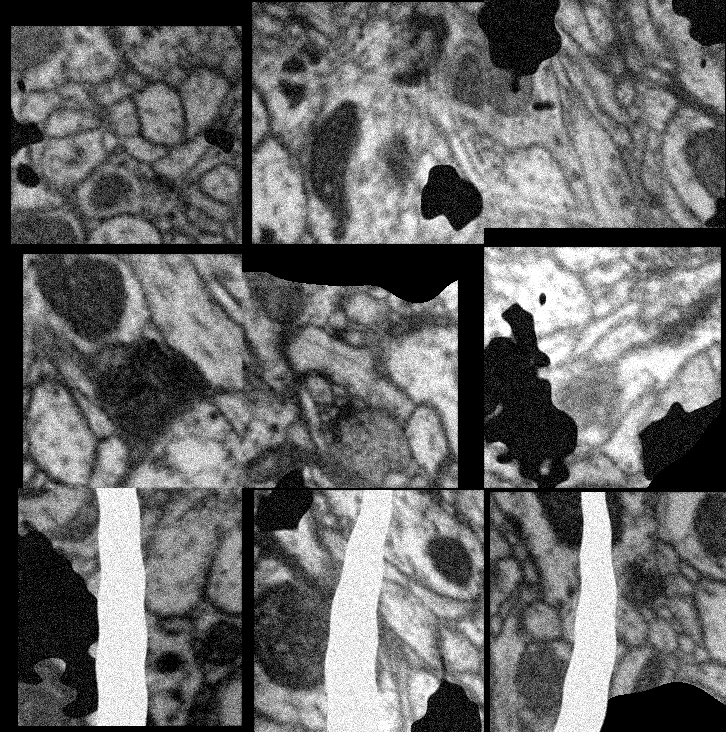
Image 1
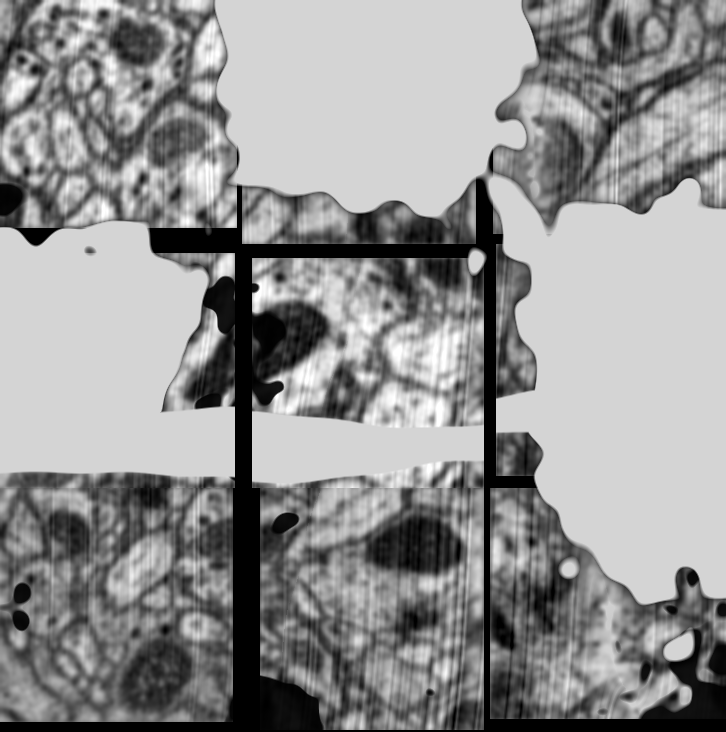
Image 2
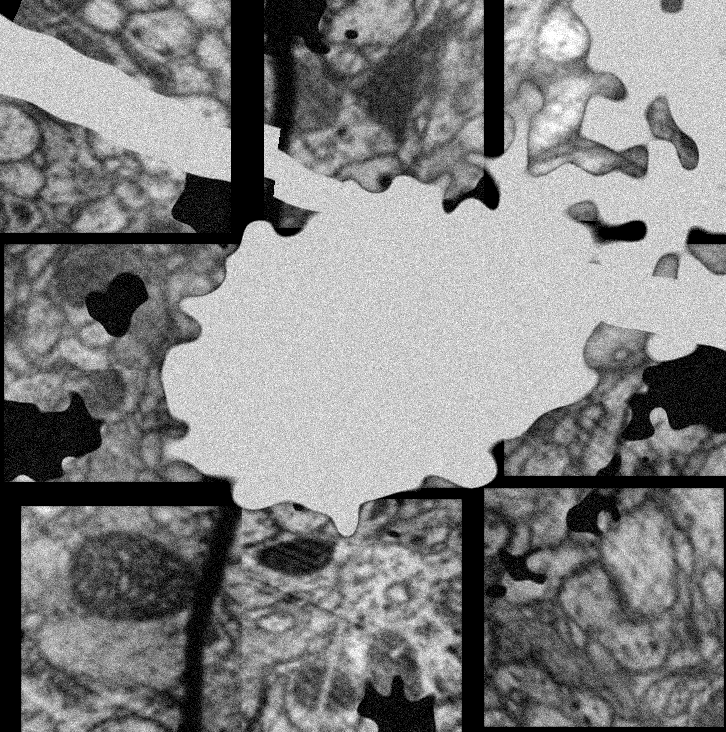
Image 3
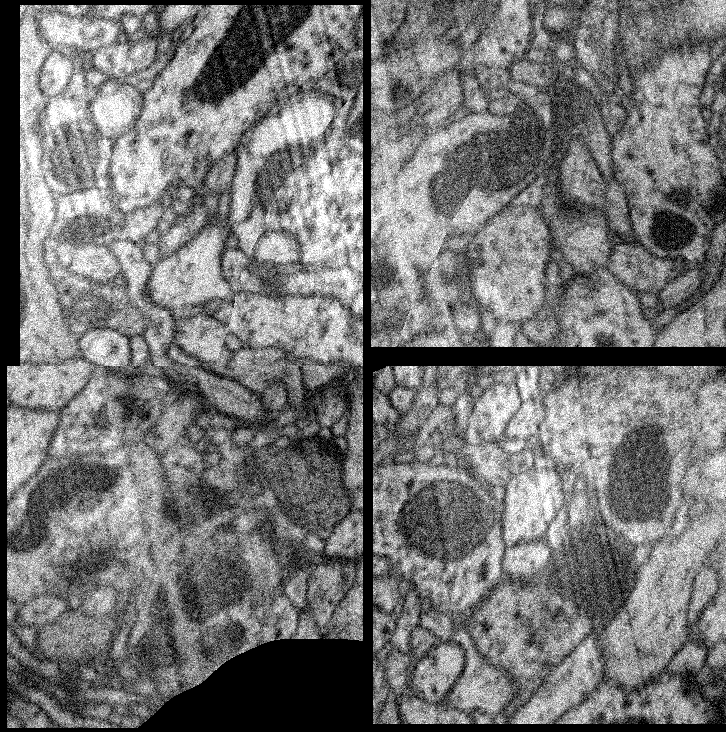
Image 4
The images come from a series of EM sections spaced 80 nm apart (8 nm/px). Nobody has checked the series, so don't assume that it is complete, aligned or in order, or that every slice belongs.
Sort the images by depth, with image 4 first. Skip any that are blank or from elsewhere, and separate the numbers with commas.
4, 1, 2, 3

